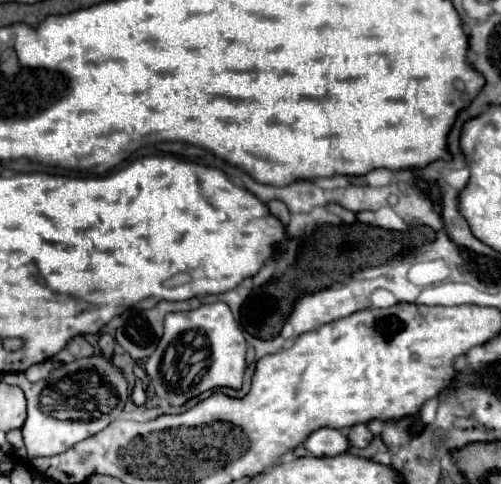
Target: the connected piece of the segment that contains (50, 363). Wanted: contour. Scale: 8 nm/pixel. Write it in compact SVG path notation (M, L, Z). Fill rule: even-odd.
M45 360L45 362L33 364L31 368L27 368L27 370L25 370L25 376L27 376L29 382L39 382L39 380L47 378L47 374L49 374L51 370L59 368L59 366L63 366L63 364L61 364L61 362L55 362L55 360Z

